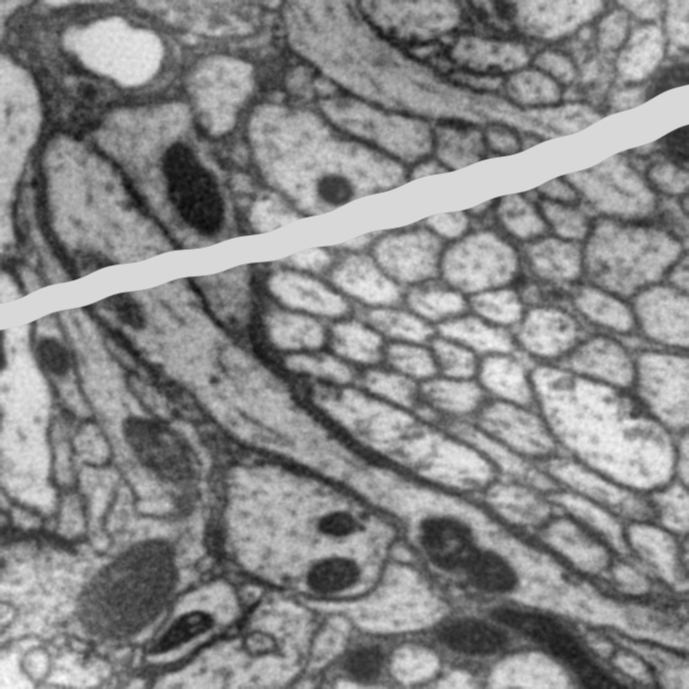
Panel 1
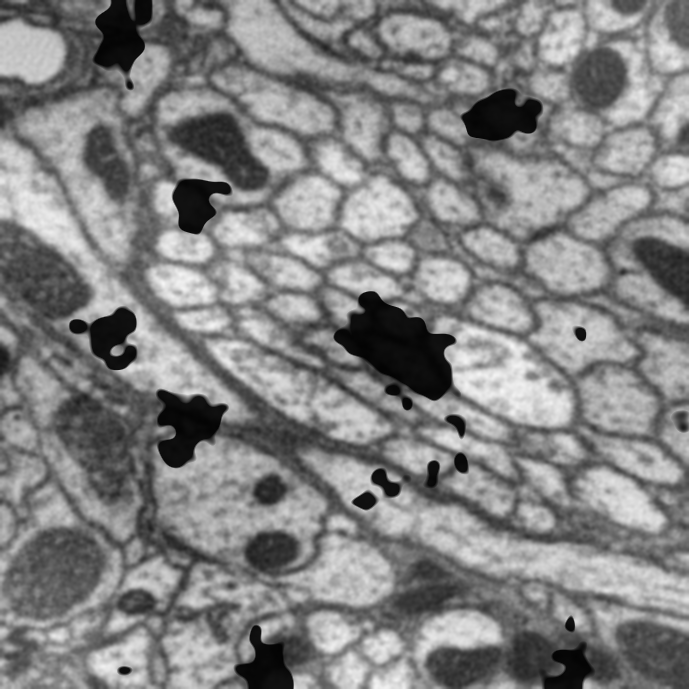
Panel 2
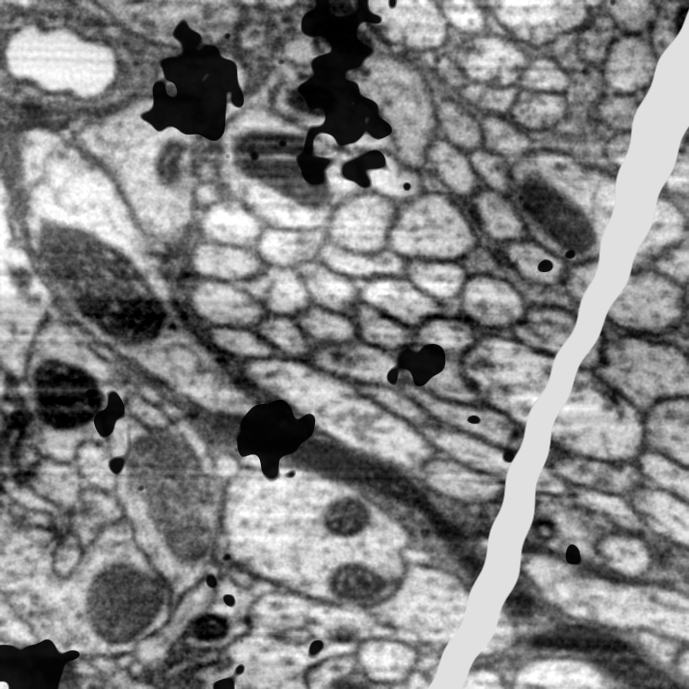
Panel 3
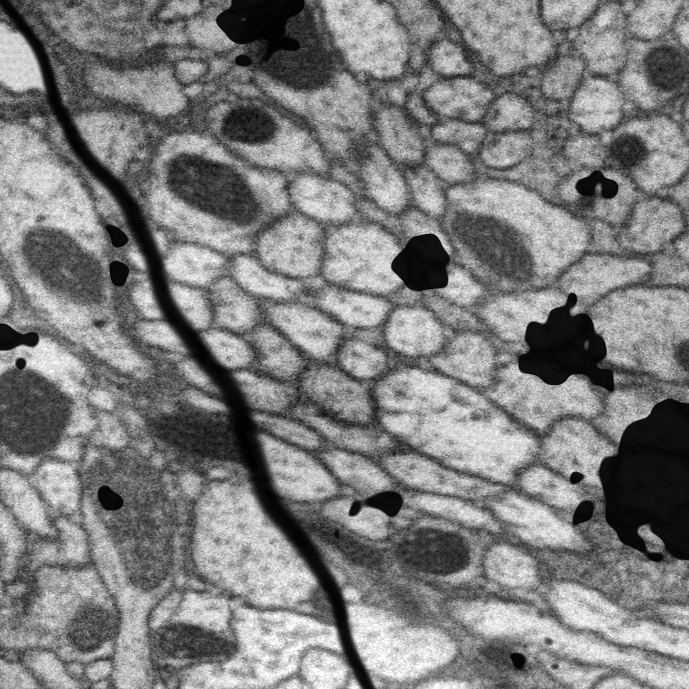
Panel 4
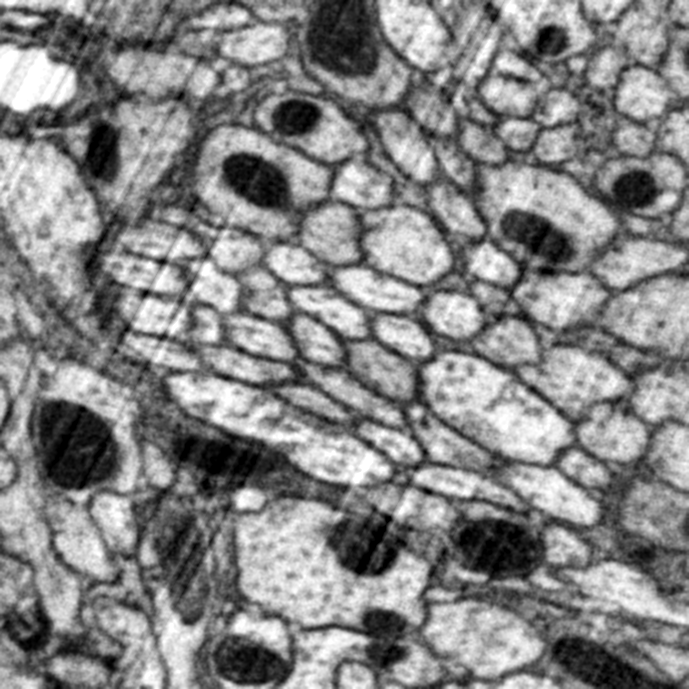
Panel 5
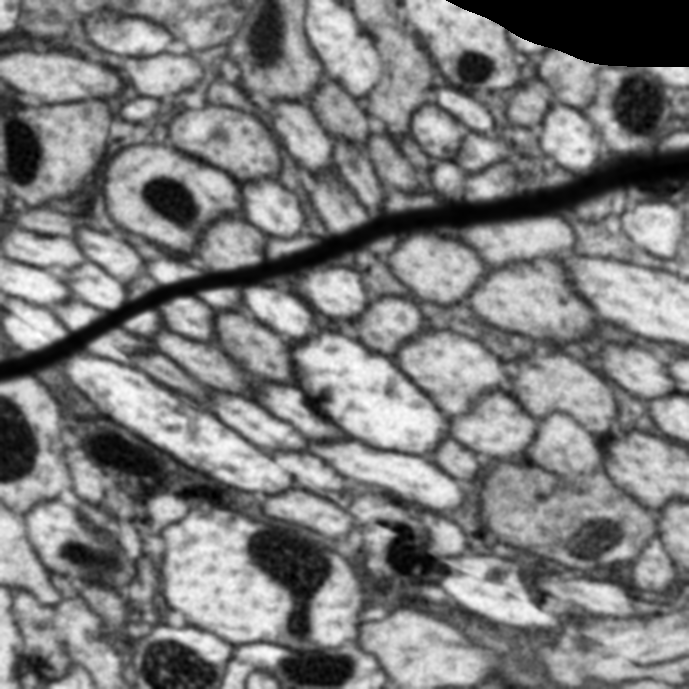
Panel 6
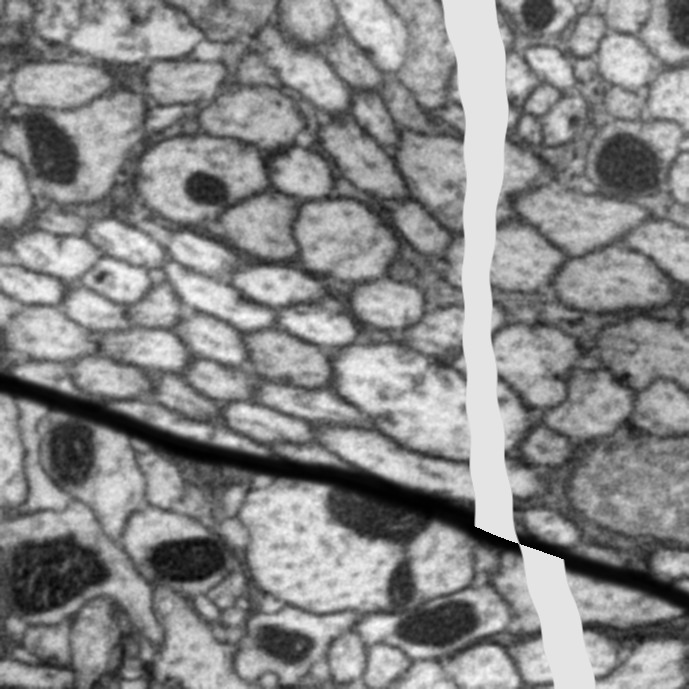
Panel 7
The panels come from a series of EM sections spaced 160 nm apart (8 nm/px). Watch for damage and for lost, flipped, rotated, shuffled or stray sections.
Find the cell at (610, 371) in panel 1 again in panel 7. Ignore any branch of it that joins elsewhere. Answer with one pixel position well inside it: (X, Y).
(445, 333)

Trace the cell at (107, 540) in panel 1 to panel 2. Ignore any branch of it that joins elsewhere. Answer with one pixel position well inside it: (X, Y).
(26, 471)

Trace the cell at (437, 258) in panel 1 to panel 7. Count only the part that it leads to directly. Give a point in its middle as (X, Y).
(265, 226)

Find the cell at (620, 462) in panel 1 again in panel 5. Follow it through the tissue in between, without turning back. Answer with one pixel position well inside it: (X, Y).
(488, 403)

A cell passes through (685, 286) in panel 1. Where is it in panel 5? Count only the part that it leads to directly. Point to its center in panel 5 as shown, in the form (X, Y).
(628, 261)

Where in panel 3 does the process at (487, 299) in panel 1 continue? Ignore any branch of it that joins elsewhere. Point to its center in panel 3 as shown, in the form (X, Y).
(443, 280)

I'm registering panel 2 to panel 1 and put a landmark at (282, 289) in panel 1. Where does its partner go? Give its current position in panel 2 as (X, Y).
(200, 257)

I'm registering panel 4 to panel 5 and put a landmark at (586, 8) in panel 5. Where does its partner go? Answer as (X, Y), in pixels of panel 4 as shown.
(543, 10)

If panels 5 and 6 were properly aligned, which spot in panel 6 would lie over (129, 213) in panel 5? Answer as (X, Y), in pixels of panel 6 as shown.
(50, 232)

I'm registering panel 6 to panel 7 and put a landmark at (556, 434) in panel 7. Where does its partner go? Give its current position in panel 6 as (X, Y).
(437, 435)

